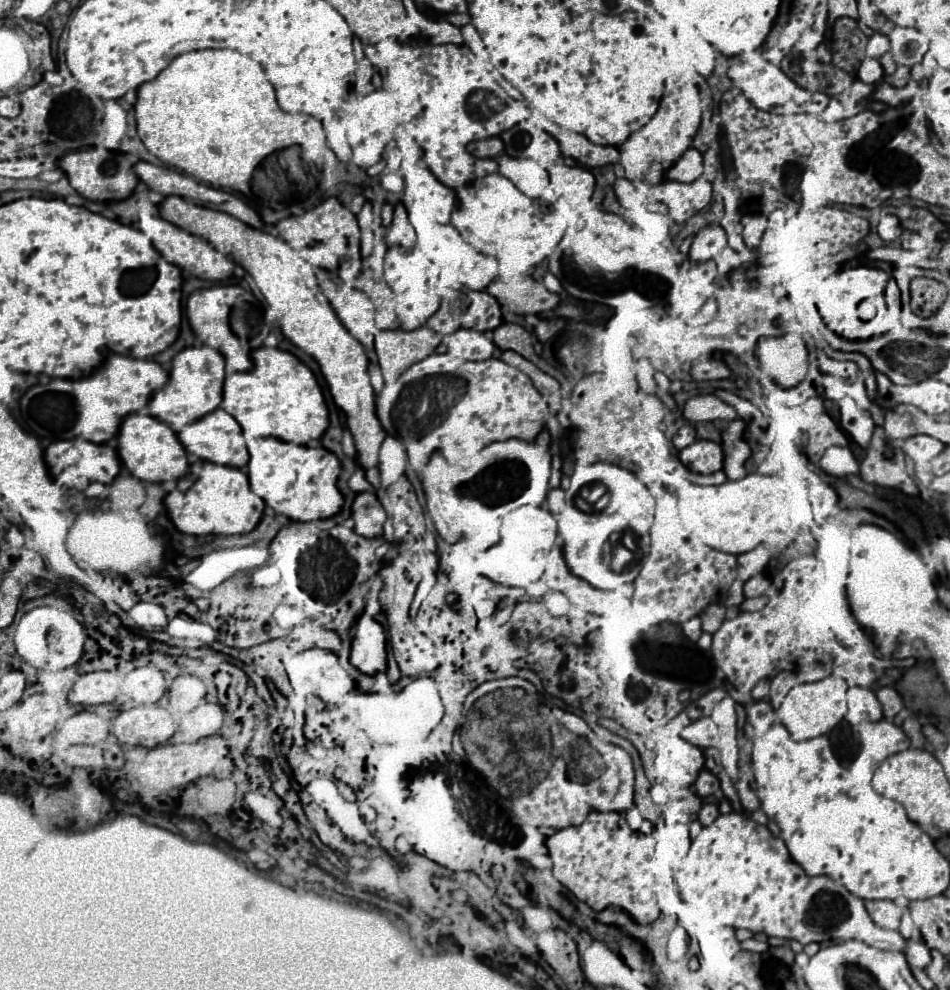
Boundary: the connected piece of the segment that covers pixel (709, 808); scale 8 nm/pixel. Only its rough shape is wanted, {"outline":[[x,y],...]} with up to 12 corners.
{"outline":[[706,804],[698,820],[702,826],[712,824],[720,816],[716,804]]}

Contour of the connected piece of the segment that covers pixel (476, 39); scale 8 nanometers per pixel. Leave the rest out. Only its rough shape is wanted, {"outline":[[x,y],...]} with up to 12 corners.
{"outline":[[472,24],[462,26],[462,36],[472,52],[482,48],[480,34]]}

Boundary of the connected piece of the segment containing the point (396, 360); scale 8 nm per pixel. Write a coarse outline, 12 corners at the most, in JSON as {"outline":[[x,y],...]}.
{"outline":[[428,326],[376,330],[386,384],[430,356],[442,336]]}

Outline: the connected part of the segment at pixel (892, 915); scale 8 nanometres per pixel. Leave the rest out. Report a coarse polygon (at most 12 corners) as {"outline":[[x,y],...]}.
{"outline":[[866,900],[878,926],[896,930],[904,910],[892,900]]}

